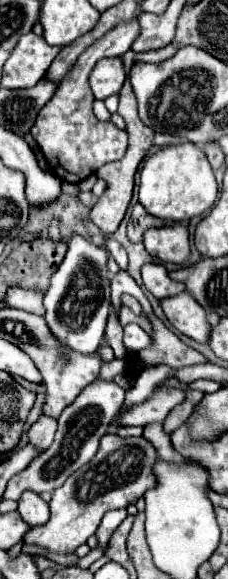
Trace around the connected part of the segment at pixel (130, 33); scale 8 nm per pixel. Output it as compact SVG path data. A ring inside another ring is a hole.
M134 17L134 21L126 21L114 27L110 29L110 33L94 41L94 45L90 45L90 49L86 49L78 57L74 67L58 83L54 97L40 109L30 133L38 143L44 159L48 161L50 171L58 179L68 183L80 183L82 179L94 175L104 163L118 161L124 157L128 135L120 131L116 125L112 125L110 121L102 123L94 117L92 113L94 95L88 87L88 75L102 57L122 57L132 47L138 33L140 33L140 25L138 25L138 17Z

